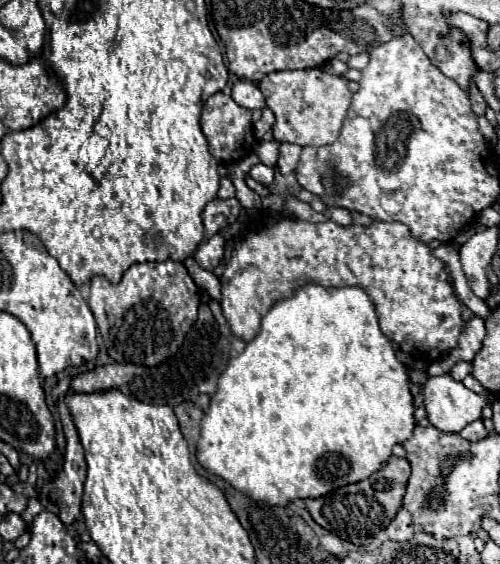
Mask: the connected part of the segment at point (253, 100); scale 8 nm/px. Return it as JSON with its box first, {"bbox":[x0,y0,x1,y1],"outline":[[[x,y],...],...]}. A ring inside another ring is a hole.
{"bbox":[231,79,265,109],"outline":[[[239,79],[231,87],[231,97],[237,105],[241,105],[245,109],[257,109],[257,107],[263,109],[265,107],[265,101],[263,101],[259,87],[255,83],[249,83],[249,81],[243,81],[243,79]]]}

